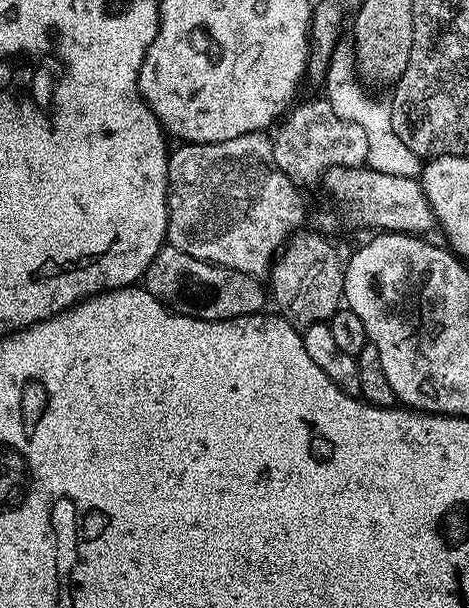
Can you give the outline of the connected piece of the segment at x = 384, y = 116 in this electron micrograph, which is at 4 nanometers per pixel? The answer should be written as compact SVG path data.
M340 42L331 52L331 61L327 65L327 92L325 99L331 103L343 118L357 122L365 130L365 138L369 138L369 154L367 159L370 167L381 174L397 174L398 176L418 177L422 173L424 161L393 130L391 110L386 103L374 100L361 83L360 73L357 71L355 49L350 43Z

